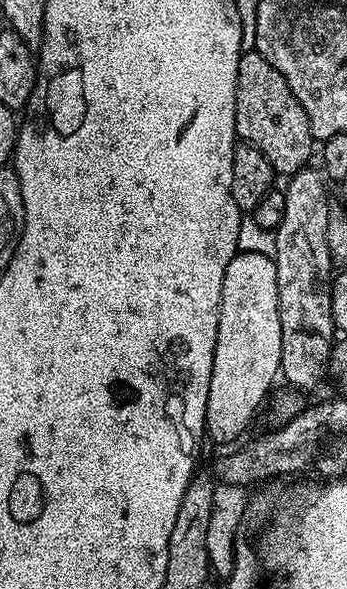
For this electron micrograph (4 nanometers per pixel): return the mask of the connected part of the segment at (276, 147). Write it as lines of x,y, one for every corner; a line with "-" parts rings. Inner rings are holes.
256,50
241,53
235,86
235,122
238,137
252,148
258,148
274,173
299,172
310,163
309,155
312,152
314,155
315,141
303,106
291,94
291,86
287,86
283,74

